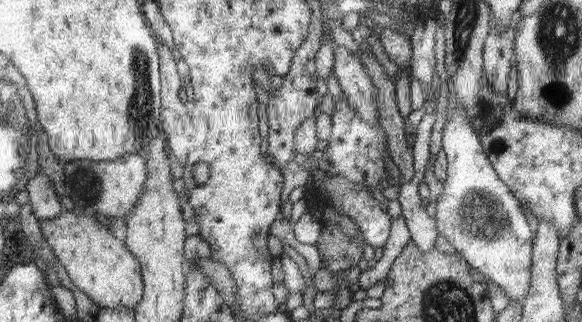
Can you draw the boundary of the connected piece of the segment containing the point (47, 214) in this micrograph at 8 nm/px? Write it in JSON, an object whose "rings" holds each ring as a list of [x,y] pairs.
{"rings":[[[37,172],[29,179],[26,189],[29,202],[33,206],[33,213],[37,216],[39,223],[41,220],[53,219],[63,211],[64,207],[45,172]]]}

